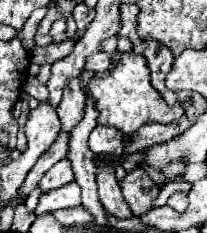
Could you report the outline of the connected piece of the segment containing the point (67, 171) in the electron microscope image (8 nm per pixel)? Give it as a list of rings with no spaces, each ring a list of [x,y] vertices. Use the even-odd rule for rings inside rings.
[[[63,159],[61,163],[53,165],[53,167],[49,169],[49,173],[43,175],[43,179],[41,179],[41,183],[39,183],[39,189],[47,193],[47,191],[59,189],[59,187],[63,187],[63,185],[67,185],[67,183],[71,183],[71,181],[73,181],[73,169],[71,169],[71,165],[69,165],[69,159]]]

